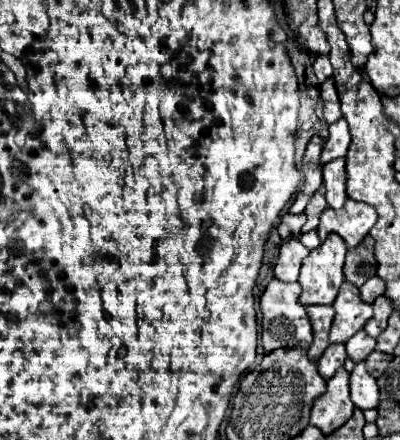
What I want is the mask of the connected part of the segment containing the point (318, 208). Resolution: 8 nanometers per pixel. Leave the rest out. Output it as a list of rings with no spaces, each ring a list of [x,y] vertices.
[[[321,186],[313,196],[311,196],[311,200],[309,200],[309,204],[307,204],[307,208],[305,208],[305,216],[307,216],[307,222],[303,224],[303,232],[311,232],[311,230],[315,230],[317,228],[317,224],[319,224],[319,216],[321,216],[321,212],[327,208],[327,204],[325,204],[325,188]]]

